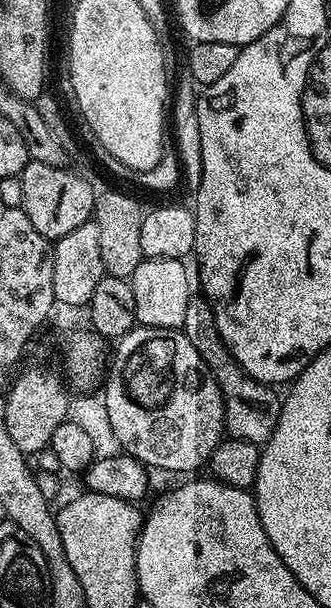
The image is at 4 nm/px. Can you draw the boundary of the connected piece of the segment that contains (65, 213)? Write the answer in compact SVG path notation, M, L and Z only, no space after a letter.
M31 161L22 170L20 178L24 189L21 209L28 217L28 221L32 221L36 233L40 233L48 240L56 241L72 233L72 229L91 222L96 187L93 187L84 176L73 175L66 167L53 167Z

